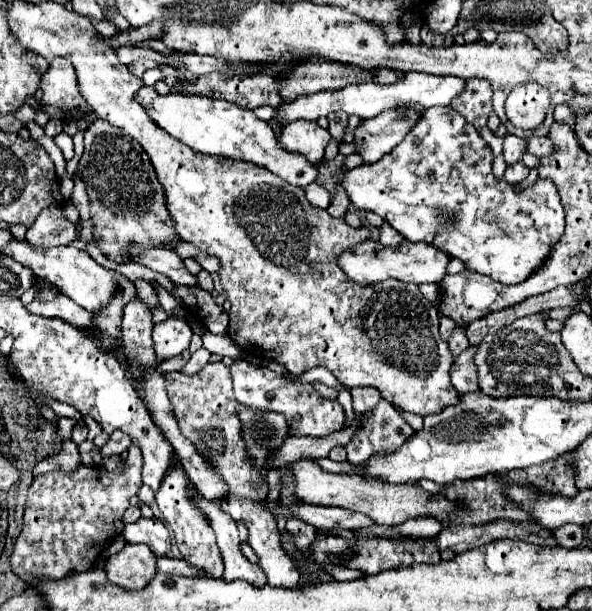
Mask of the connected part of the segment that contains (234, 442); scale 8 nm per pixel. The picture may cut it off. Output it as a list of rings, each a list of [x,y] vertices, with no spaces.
[[[207,364],[199,374],[185,376],[181,372],[165,374],[169,400],[173,404],[173,412],[177,416],[181,434],[189,438],[195,448],[211,460],[211,464],[221,472],[229,486],[229,502],[219,502],[221,510],[233,516],[235,520],[243,520],[249,530],[249,544],[259,556],[259,566],[263,568],[267,582],[271,586],[281,588],[299,588],[299,570],[293,560],[281,548],[281,538],[277,532],[275,518],[269,510],[263,508],[263,500],[267,496],[267,484],[259,470],[247,460],[245,442],[241,438],[241,422],[237,418],[237,400],[233,396],[231,372],[225,364]]]

